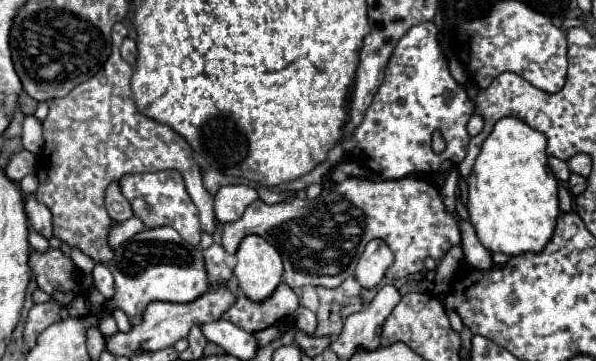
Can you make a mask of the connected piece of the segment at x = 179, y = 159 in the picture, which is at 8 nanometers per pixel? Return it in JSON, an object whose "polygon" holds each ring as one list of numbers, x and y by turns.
{"polygon":[[124,24,112,30,112,54,102,70,84,84,78,84,68,96,48,102,50,112,44,120,44,148,38,156,36,176,40,186,36,198,52,210,54,236,80,248,86,256,106,264,114,252,106,242,106,234,114,222,104,208,106,188,126,174,160,172,174,168,188,184,188,194,200,212,202,230,210,236,216,232,212,196,202,186,200,166,192,156,192,148,172,128,150,120,136,110,130,78,132,66,122,60,120,44,126,38]]}

